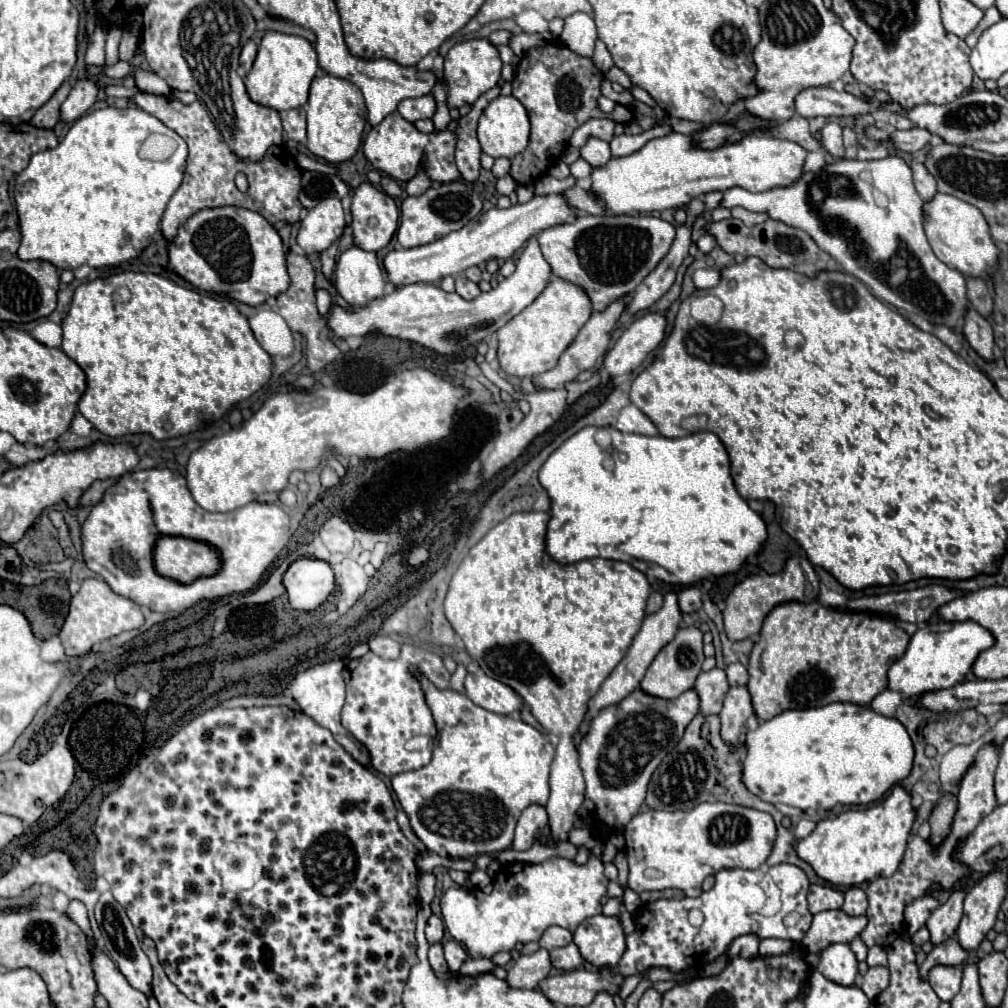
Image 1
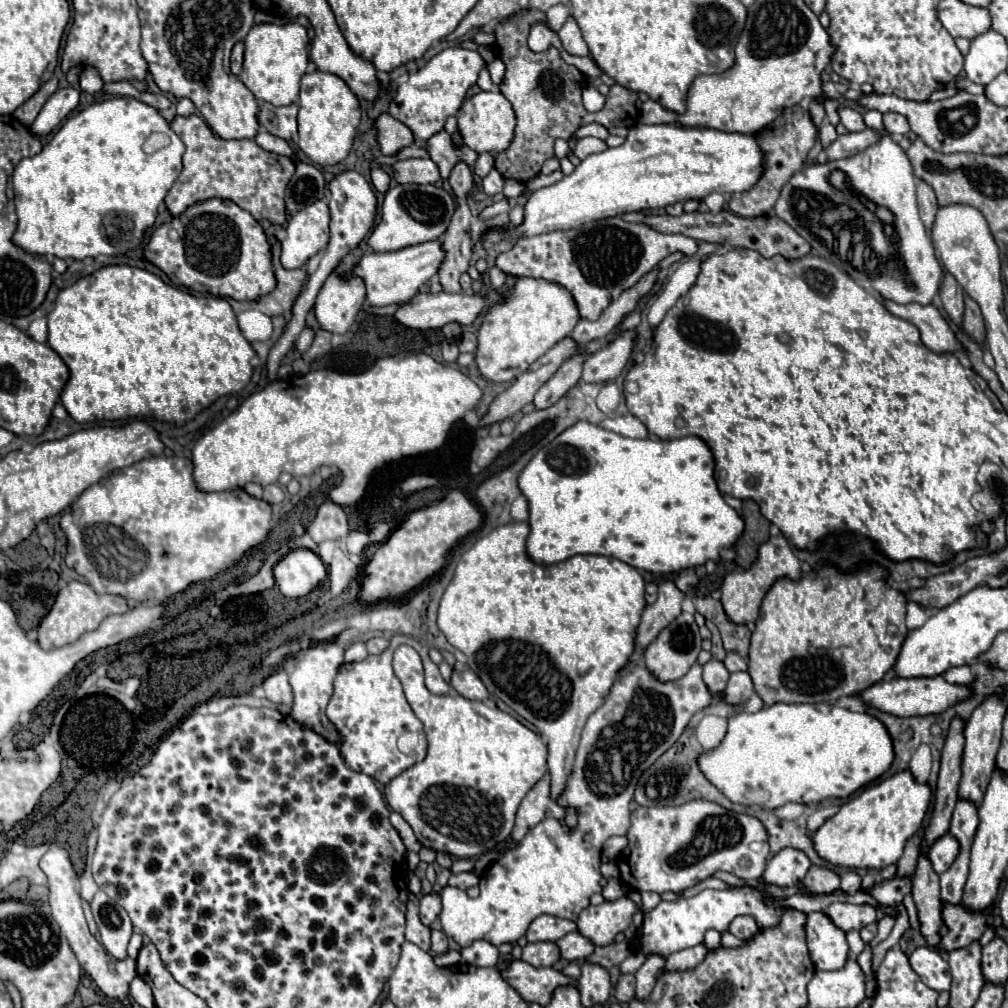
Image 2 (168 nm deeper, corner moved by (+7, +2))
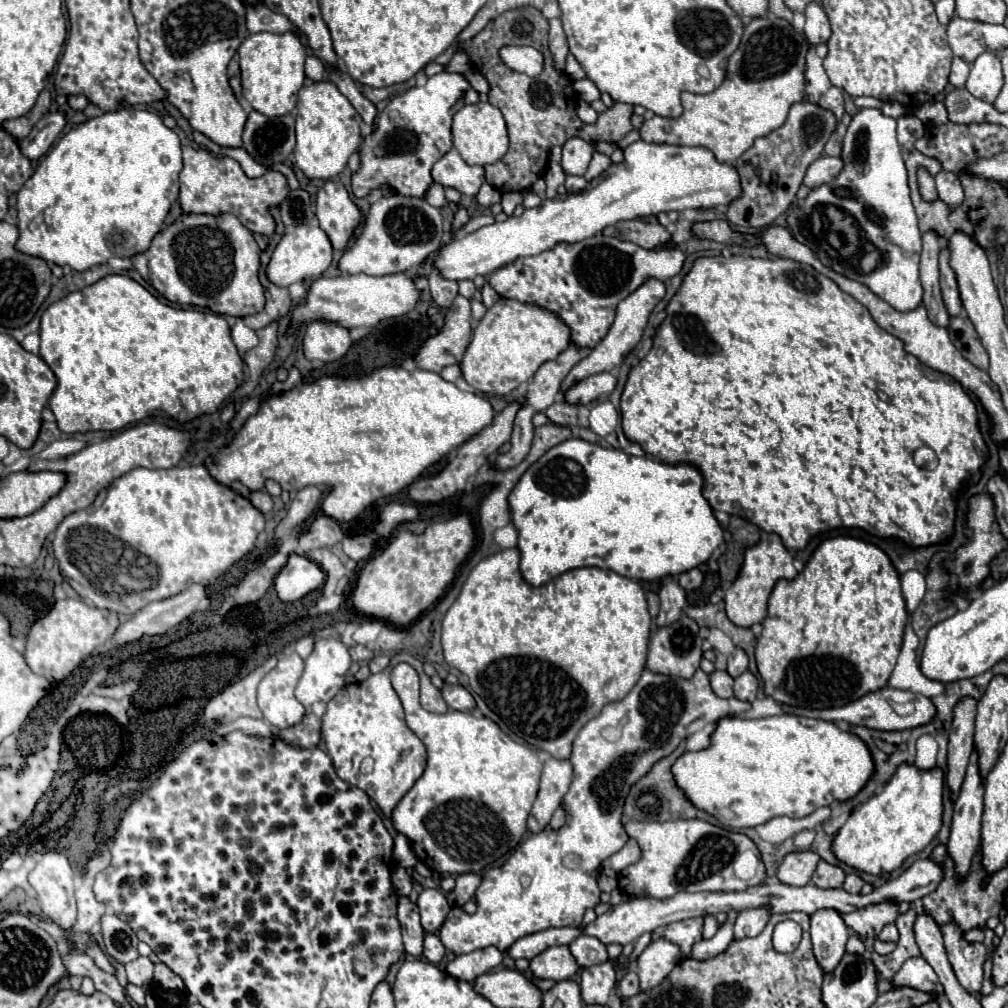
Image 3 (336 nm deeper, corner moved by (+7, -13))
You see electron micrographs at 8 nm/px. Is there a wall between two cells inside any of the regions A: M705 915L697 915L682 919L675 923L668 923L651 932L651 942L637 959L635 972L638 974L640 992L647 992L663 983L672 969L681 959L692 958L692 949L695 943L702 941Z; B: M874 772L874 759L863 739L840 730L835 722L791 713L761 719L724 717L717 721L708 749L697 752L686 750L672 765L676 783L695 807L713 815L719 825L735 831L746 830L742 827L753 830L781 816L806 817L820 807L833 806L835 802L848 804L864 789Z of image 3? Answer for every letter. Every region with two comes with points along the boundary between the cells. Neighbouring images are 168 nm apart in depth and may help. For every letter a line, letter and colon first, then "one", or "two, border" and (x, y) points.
A: two, border (651, 940), (667, 939), (679, 949), (681, 958)
B: one

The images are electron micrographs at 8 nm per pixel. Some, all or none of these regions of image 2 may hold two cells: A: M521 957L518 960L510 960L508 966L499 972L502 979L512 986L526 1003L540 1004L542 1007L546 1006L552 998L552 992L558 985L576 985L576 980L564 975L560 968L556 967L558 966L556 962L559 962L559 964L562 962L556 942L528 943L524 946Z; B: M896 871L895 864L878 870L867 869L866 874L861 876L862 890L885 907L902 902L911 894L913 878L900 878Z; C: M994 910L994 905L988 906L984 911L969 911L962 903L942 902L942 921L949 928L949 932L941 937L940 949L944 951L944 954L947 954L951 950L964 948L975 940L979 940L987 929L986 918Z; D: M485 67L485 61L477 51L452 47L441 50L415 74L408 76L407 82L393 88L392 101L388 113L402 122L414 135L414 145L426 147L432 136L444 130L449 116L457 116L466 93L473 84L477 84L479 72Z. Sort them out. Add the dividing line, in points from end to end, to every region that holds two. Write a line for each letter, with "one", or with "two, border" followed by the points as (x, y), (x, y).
A: two, border (520, 959), (536, 967), (555, 967)
B: two, border (896, 876), (894, 875), (889, 879), (878, 882), (865, 891)
C: one
D: one

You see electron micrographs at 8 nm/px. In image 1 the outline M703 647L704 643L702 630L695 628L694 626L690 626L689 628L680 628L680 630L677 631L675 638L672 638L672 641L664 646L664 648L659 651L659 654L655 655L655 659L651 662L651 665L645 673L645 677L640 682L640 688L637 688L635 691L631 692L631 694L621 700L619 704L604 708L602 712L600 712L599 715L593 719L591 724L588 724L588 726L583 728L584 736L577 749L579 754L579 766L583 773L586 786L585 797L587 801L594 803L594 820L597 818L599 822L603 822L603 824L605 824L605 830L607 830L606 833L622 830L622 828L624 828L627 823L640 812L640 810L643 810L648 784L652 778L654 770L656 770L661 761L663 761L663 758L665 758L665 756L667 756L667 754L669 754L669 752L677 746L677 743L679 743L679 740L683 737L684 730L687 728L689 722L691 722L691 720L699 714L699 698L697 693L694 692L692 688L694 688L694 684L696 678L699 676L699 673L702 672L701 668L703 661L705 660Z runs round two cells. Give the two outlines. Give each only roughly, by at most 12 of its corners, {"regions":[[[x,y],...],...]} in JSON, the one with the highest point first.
{"regions":[[[680,628],[640,682],[654,698],[692,690],[705,660],[702,630]],[[640,688],[604,708],[578,746],[606,833],[699,714],[699,698]]]}

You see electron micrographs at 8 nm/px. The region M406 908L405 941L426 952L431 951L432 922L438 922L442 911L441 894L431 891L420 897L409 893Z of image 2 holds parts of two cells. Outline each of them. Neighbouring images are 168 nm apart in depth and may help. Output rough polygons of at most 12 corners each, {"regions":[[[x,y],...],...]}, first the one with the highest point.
{"regions":[[[431,891],[419,897],[424,925],[434,926],[442,911],[441,894]],[[409,893],[405,941],[431,951],[431,929],[421,922],[419,895]]]}

